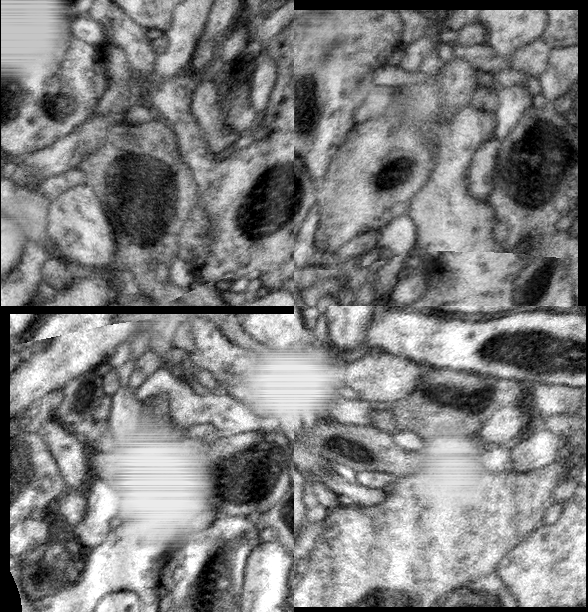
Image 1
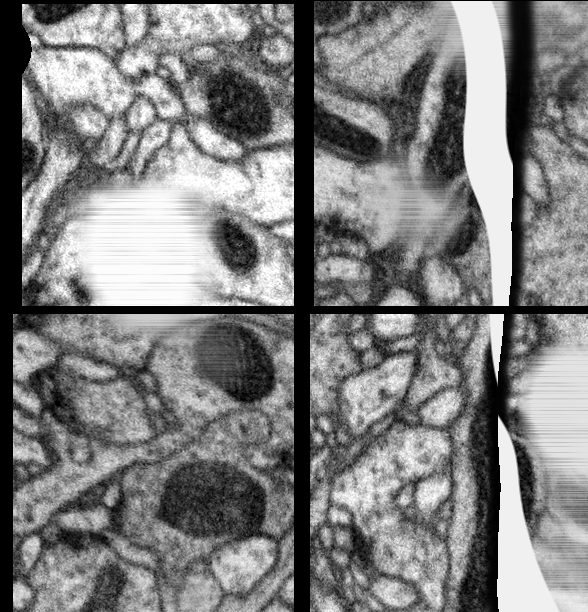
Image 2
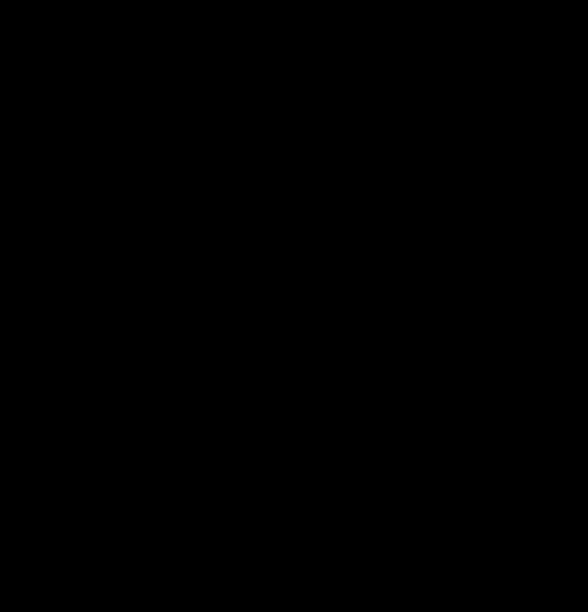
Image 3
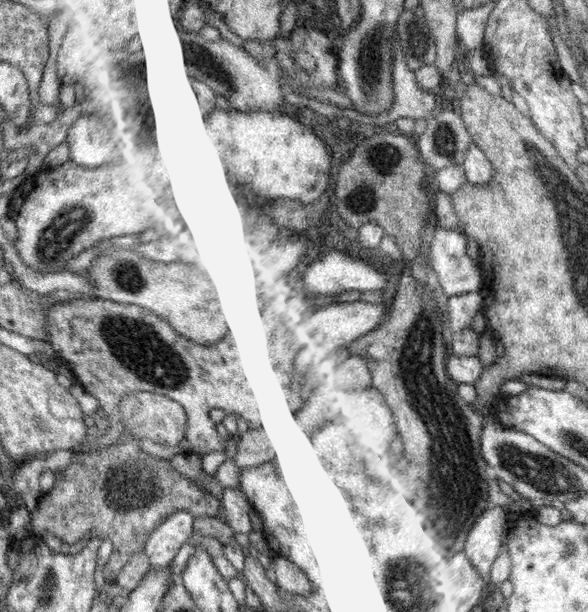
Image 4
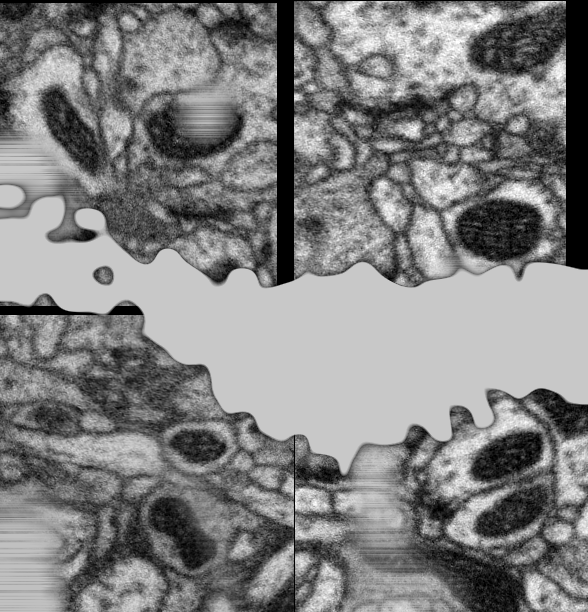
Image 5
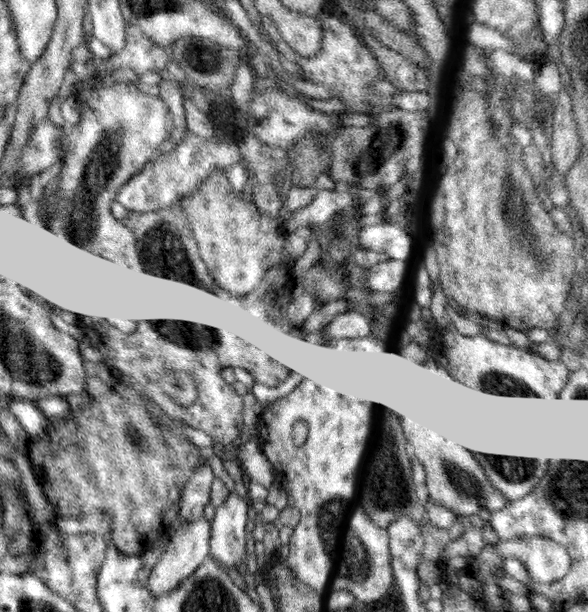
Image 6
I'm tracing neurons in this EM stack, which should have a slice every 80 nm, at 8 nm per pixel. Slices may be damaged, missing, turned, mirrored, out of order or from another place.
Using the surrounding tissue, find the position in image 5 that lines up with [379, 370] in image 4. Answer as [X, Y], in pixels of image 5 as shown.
[373, 590]

